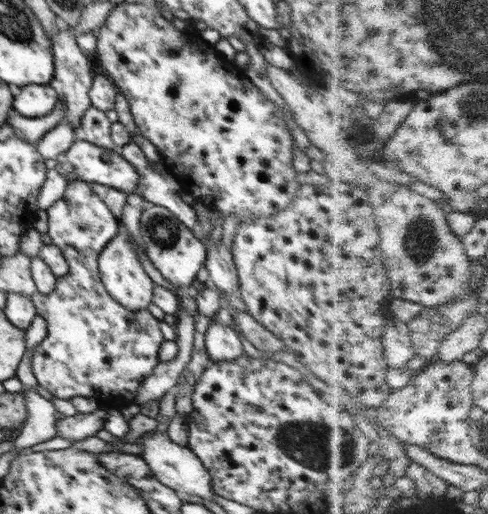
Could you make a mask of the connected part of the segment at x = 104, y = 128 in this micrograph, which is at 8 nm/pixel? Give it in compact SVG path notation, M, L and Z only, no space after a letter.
M90 106L79 125L80 138L97 147L117 150L111 139L111 123L104 111Z

